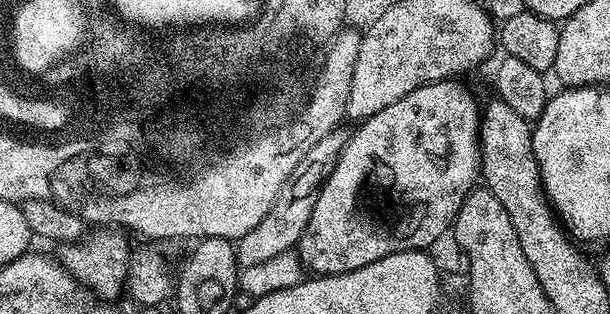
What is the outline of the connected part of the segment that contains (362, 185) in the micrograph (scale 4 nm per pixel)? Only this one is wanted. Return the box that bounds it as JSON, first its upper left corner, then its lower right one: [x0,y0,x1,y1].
[298,79,481,277]

